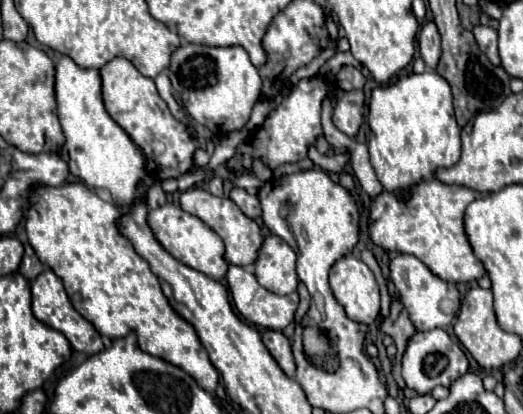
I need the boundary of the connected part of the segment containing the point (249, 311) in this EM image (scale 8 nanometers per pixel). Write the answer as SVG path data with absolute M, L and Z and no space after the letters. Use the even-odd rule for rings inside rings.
M238 265L228 267L226 281L236 309L246 321L274 331L282 331L292 323L298 307L296 293L286 297L290 305L278 305L278 295L264 289L252 271Z

